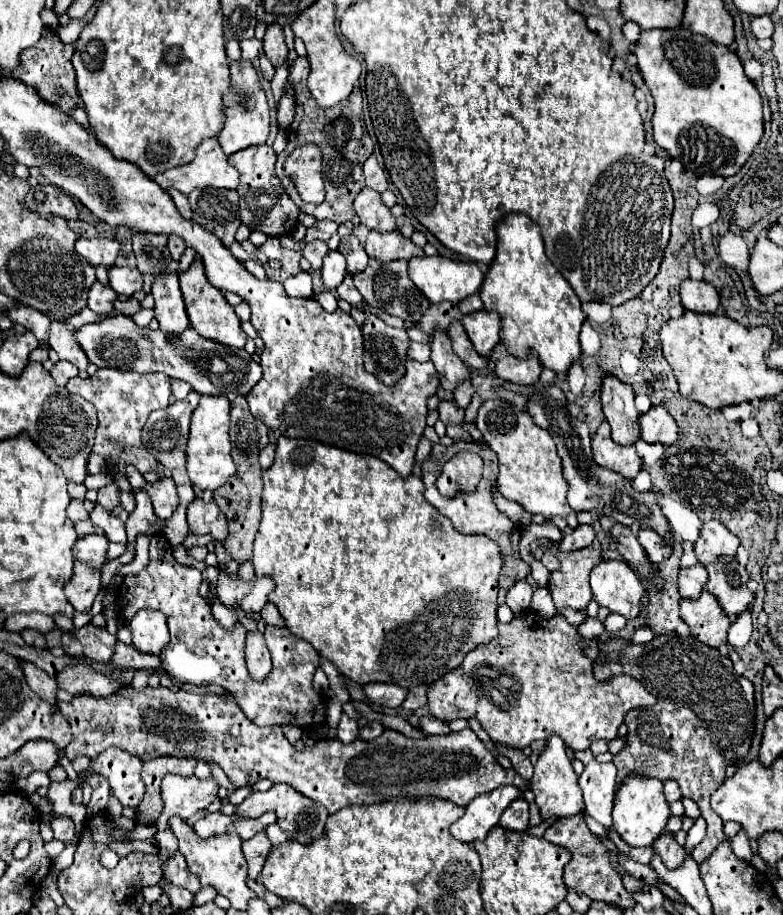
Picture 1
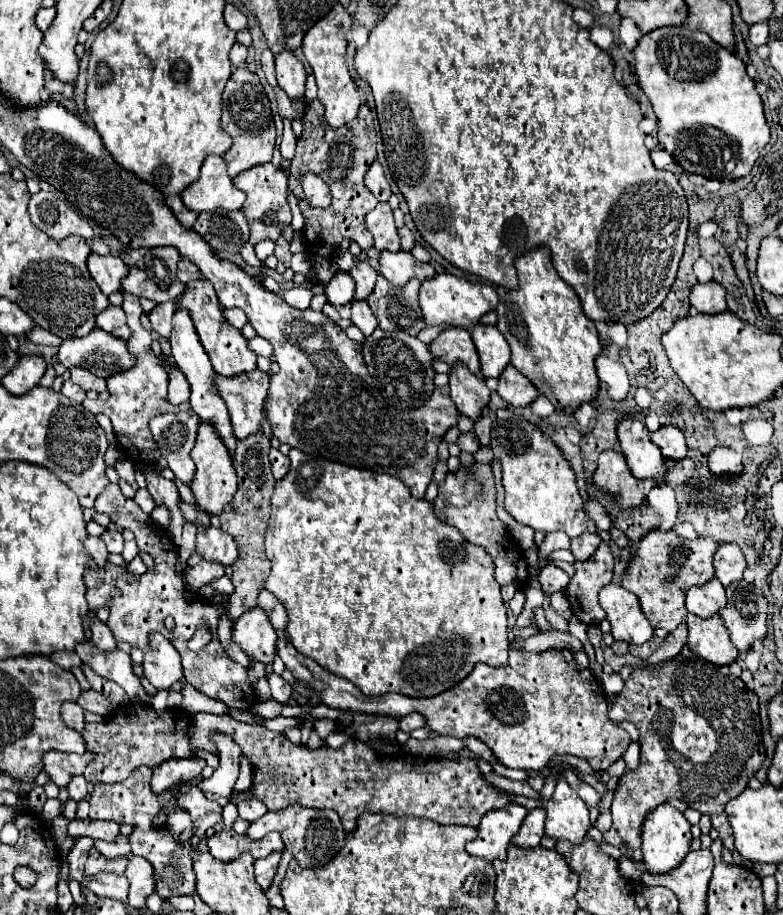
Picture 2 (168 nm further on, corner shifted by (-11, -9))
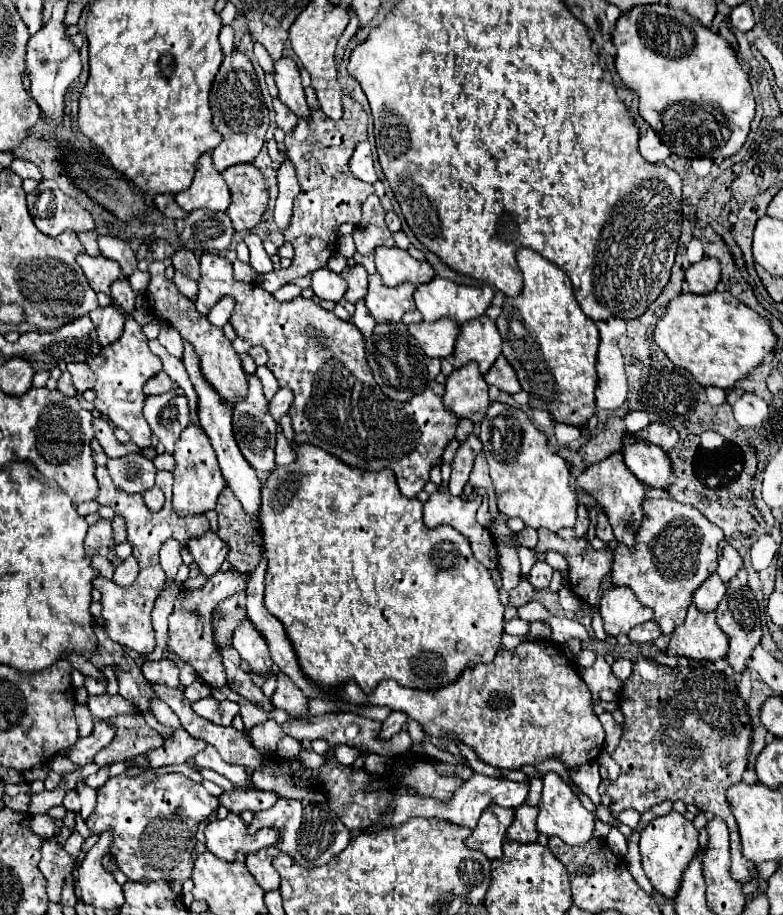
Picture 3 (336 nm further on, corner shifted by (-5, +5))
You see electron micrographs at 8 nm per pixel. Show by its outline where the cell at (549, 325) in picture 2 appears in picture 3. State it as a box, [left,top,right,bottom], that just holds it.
[496,248,600,428]

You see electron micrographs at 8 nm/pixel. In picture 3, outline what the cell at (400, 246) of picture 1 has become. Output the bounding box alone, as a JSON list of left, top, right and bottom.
[376,246,434,286]

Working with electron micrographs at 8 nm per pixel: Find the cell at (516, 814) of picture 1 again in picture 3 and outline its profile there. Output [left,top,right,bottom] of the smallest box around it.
[506,806,538,844]

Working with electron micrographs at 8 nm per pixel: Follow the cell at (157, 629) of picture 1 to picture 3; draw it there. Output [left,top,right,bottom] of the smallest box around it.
[142,658,180,688]

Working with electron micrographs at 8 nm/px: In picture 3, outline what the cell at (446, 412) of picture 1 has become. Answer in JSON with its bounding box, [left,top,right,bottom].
[450,436,482,496]

